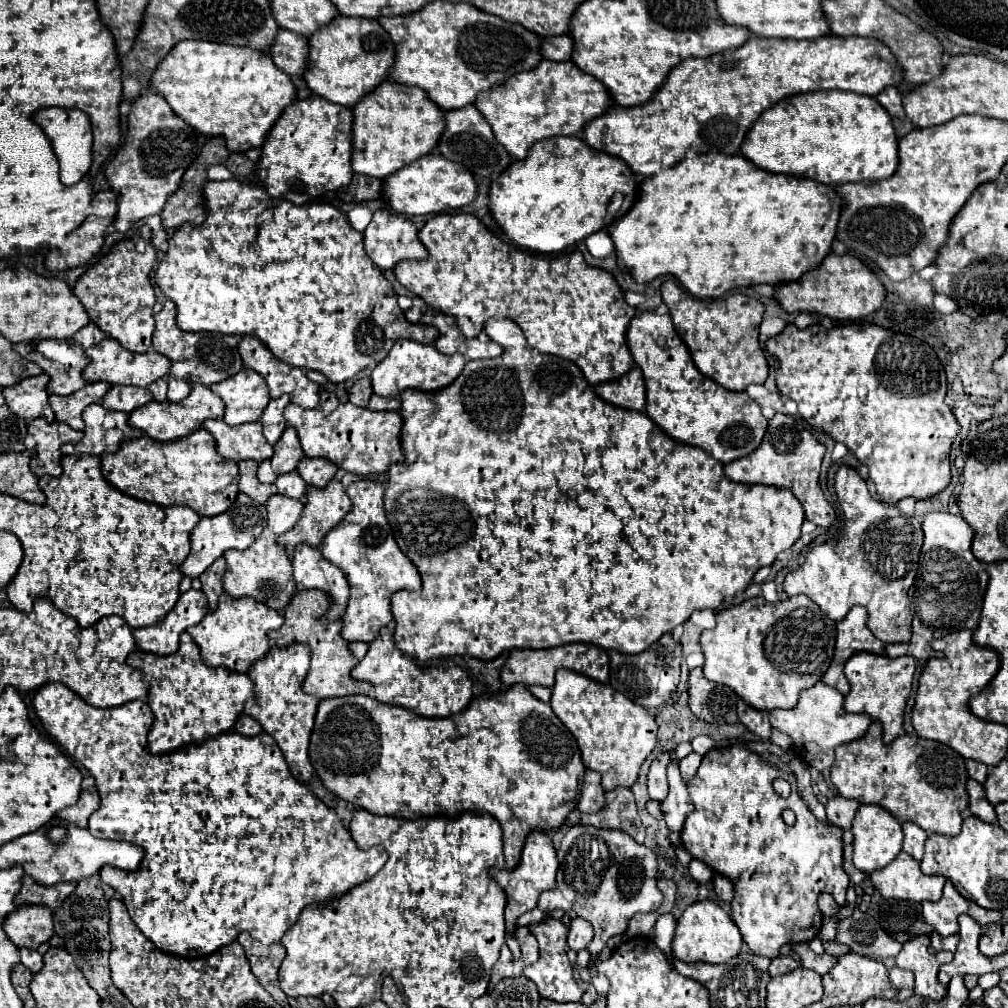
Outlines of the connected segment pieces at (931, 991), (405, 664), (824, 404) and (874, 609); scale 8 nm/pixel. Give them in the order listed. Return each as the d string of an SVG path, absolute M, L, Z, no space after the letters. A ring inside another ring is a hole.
M920 935L908 943L904 943L902 951L896 957L896 965L902 969L910 969L916 977L914 993L924 999L942 999L946 995L946 987L938 983L938 967L942 963L952 961L950 951L932 951L930 937Z
M382 627L380 637L370 643L366 657L352 671L352 677L356 681L368 681L374 685L376 701L406 707L422 717L450 717L468 707L474 695L473 681L462 667L448 659L448 669L444 665L430 665L428 669L424 669L410 657L402 655L402 651L396 649L392 639L394 629Z
M790 323L790 325L784 327L784 331L780 335L770 337L766 341L766 351L778 359L778 369L776 369L776 385L778 385L778 391L798 403L798 413L812 427L822 427L826 433L832 435L834 441L844 443L858 457L858 461L868 467L870 479L874 481L876 493L878 493L878 497L882 501L894 505L894 503L898 503L904 497L926 499L926 497L932 497L932 495L940 493L950 483L950 447L952 447L954 437L960 433L960 423L952 415L950 407L944 403L944 397L946 397L946 375L944 375L944 367L942 367L938 355L934 353L934 349L928 343L924 343L924 341L920 341L916 337L910 337L910 335L894 333L894 331L884 329L884 327L878 327L878 325L870 325L870 323L846 323L846 325L832 327L832 329L824 329L818 323L814 323L814 325L806 327L806 329L798 329L794 323Z
M840 465L836 471L836 495L844 511L844 529L842 537L838 541L828 541L824 545L816 545L808 555L804 565L798 571L790 571L784 579L784 591L788 597L794 595L808 595L814 603L820 605L820 609L834 621L840 621L852 605L864 605L870 613L870 621L874 621L874 635L884 641L884 643L906 643L912 637L912 611L910 611L910 599L908 599L908 589L912 587L912 581L918 571L918 557L920 557L920 547L922 547L922 525L920 519L912 517L914 531L904 533L898 527L896 517L902 515L898 507L890 509L884 507L880 501L876 501L862 477L858 475L856 469L848 465Z

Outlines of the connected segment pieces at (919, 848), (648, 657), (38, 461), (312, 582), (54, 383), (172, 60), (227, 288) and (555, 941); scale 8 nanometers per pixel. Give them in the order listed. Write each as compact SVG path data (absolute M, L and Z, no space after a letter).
M902 823L902 830L904 833L903 851L910 853L914 859L920 861L922 853L924 853L924 843L928 839L928 833L914 823Z
M670 633L660 637L650 649L638 655L624 655L618 651L608 651L610 655L610 685L630 697L634 703L646 709L658 709L676 693L680 681L680 661L682 645Z
M43 417L30 422L24 445L26 449L36 451L36 457L30 461L32 473L38 477L42 475L58 477L62 473L60 445L78 443L80 439L82 439L82 433L68 427L66 423L60 423L60 421L48 423Z
M296 545L292 567L294 567L294 581L298 591L320 589L338 603L338 607L332 607L326 613L324 617L326 621L334 621L342 617L342 613L346 613L350 585L346 585L344 573L336 565L330 565L318 549L310 545Z
M38 351L26 353L26 359L38 363L44 369L44 373L50 375L50 383L46 387L50 395L70 395L70 393L74 393L86 385L86 381L82 379L82 371L78 371L78 369L66 371L58 361L48 359Z
M180 41L178 47L174 47L154 71L152 87L164 95L174 113L188 121L188 125L192 125L196 131L210 137L224 137L226 147L232 153L260 149L270 133L270 127L278 121L282 111L296 101L294 83L286 73L282 73L282 69L274 65L274 61L270 61L268 53L212 41Z
M238 179L208 181L204 185L204 195L206 195L206 205L208 205L208 219L200 227L194 227L194 225L186 223L186 225L178 227L174 231L174 235L170 237L170 249L164 255L164 259L160 261L160 265L156 269L156 277L154 277L158 287L162 289L162 293L168 299L174 301L176 323L182 331L216 331L216 333L228 333L228 335L258 337L280 361L286 361L288 365L294 365L294 367L320 371L332 383L348 381L356 373L360 373L362 369L380 363L398 339L410 339L410 341L430 345L438 337L436 327L414 325L414 323L406 321L402 309L396 303L396 293L394 293L390 281L382 275L382 271L364 253L362 233L352 229L346 215L340 209L336 209L334 205L330 205L330 203L306 203L306 205L300 205L296 209L296 205L290 204L290 201L274 201L272 197L268 197L268 193L266 193L266 189L262 189L262 185L250 185L250 183L244 183L244 181L238 181Z
M546 919L538 925L530 927L532 935L538 939L540 945L540 959L524 969L524 975L536 983L538 991L542 997L558 1001L558 1003L568 1003L568 1001L580 1001L582 999L582 989L576 985L572 977L572 965L566 955L566 937L568 937L568 927L558 921L558 919Z

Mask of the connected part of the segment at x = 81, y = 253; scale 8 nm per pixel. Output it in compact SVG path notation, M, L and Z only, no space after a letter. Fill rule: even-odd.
M112 189L100 191L92 199L92 213L74 233L68 235L66 245L62 247L62 255L68 267L86 265L94 255L98 255L104 245L106 229L116 219L116 193Z

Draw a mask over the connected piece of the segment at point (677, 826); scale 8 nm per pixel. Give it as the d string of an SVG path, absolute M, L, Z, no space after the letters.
M670 763L668 765L668 781L670 781L670 793L668 797L662 801L662 813L666 819L666 825L672 833L680 833L686 815L694 809L690 799L688 799L688 791L686 791L686 783L680 777L680 769L678 763Z

